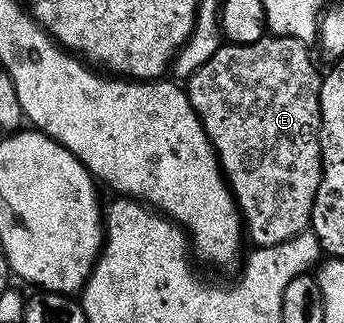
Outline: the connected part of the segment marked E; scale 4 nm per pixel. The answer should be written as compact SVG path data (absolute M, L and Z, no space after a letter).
M264 36L252 44L223 44L215 54L207 60L199 70L194 71L185 79L184 89L212 148L216 152L218 162L222 165L222 173L230 184L230 193L238 204L244 223L244 234L247 239L254 241L255 247L275 246L290 242L292 236L302 234L307 230L312 216L312 204L316 200L316 188L320 188L322 179L322 149L320 148L320 132L322 131L322 113L320 112L320 88L323 75L318 74L314 62L310 59L307 43L295 38L284 36Z

